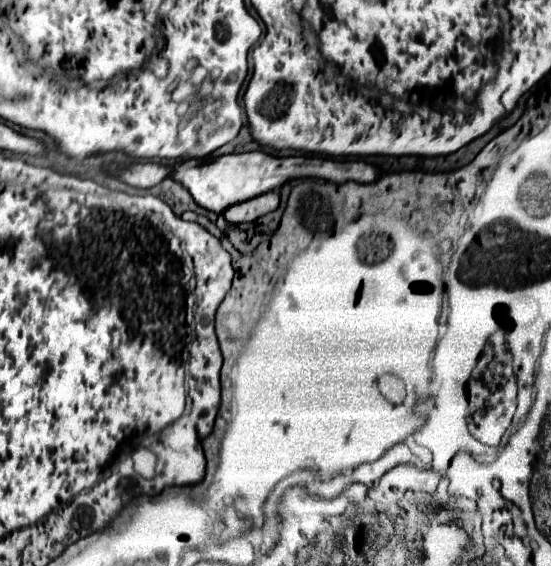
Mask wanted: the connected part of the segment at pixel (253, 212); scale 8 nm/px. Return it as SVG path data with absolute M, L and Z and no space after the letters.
M272 190L268 194L262 194L260 198L252 198L250 202L240 202L236 206L228 206L228 210L222 212L224 220L228 224L242 224L242 222L254 222L256 218L274 212L280 202L280 190Z

